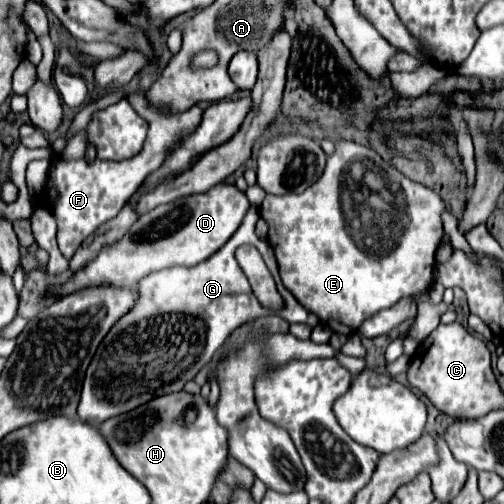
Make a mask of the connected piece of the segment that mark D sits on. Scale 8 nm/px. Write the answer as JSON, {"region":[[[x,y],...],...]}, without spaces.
{"region":[[[216,184],[204,194],[192,194],[170,204],[162,204],[142,214],[118,244],[104,248],[94,262],[76,272],[66,284],[64,292],[70,294],[94,284],[126,286],[156,270],[170,266],[196,266],[208,260],[230,240],[230,236],[242,224],[248,208],[250,202],[246,194],[232,184]]]}

